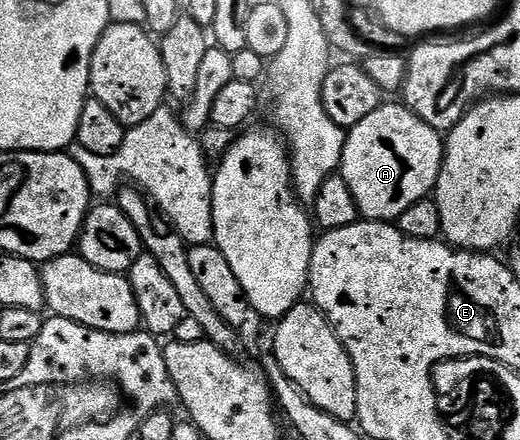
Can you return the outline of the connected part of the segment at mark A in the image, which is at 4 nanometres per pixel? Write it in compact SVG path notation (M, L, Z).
M381 102L370 117L362 117L358 125L347 132L344 140L344 152L340 158L339 174L343 175L346 185L356 202L356 210L368 221L394 221L410 205L419 199L429 198L433 194L440 165L444 160L444 139L441 132L435 131L426 121L422 121L403 102Z

